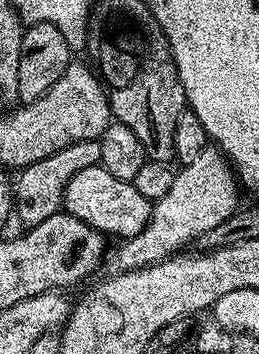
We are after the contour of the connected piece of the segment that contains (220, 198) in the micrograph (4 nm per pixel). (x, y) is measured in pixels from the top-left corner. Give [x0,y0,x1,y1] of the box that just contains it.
[116,151,237,271]

